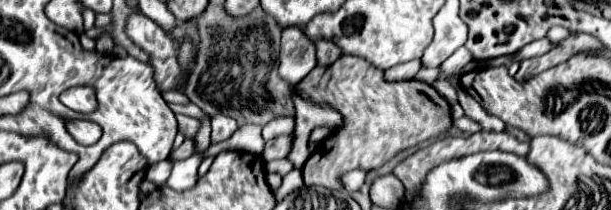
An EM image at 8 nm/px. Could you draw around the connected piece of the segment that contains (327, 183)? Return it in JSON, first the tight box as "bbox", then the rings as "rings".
{"bbox":[298,55,452,189],"rings":[[[342,55],[330,67],[314,67],[298,83],[298,89],[304,97],[324,101],[344,115],[344,125],[318,143],[316,151],[302,168],[306,185],[342,189],[338,179],[342,173],[380,167],[400,151],[430,137],[444,135],[452,125],[450,105],[432,85],[416,79],[390,83],[384,79],[384,71],[354,55]]]}

